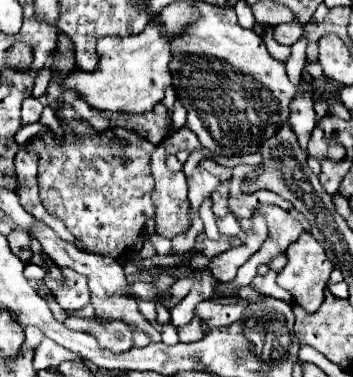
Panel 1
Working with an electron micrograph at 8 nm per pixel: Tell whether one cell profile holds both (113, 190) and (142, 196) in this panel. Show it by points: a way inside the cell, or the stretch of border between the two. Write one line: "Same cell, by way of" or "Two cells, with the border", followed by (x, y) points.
Same cell, by way of (127, 194)

